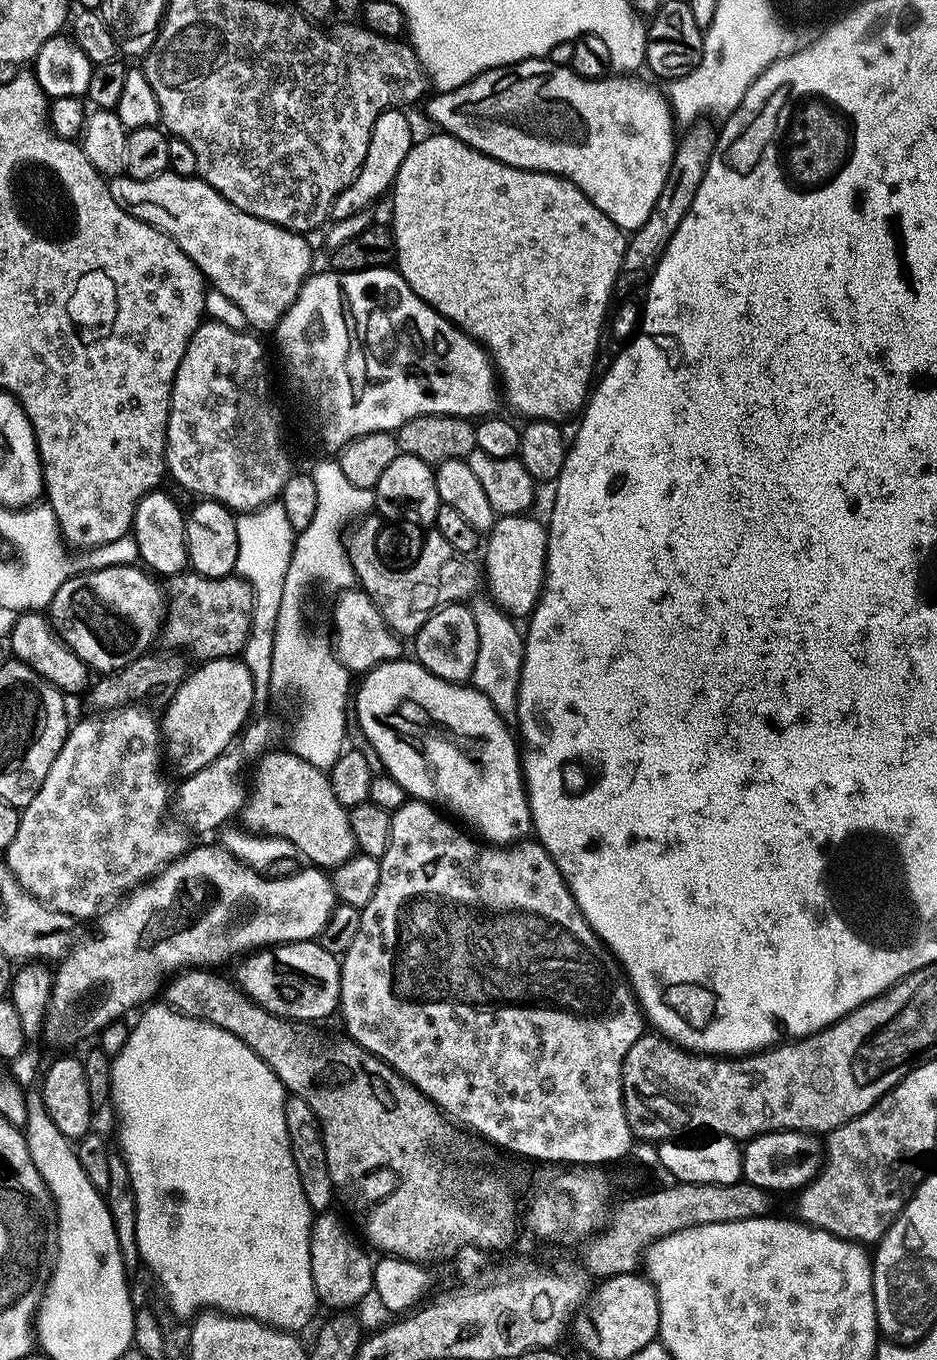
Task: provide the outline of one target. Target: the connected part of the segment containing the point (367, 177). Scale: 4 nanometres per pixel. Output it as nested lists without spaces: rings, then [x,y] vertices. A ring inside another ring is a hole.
[[[393,106],[386,109],[378,118],[372,127],[370,134],[370,146],[366,150],[366,158],[358,170],[358,174],[352,179],[341,192],[335,193],[336,201],[332,204],[332,220],[348,218],[358,211],[367,209],[380,195],[387,193],[396,183],[396,175],[406,158],[410,154],[414,143],[412,136],[412,124],[408,121],[408,116],[399,107]]]

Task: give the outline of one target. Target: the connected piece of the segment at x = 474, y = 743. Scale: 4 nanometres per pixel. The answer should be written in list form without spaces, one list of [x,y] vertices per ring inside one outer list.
[[[404,659],[387,660],[363,673],[364,681],[354,692],[355,723],[356,720],[360,723],[369,746],[384,763],[383,771],[394,777],[409,797],[441,809],[449,808],[444,810],[453,817],[456,815],[457,821],[465,820],[460,822],[469,829],[477,828],[485,841],[496,846],[512,846],[523,841],[523,836],[533,831],[532,814],[528,809],[518,740],[508,733],[505,717],[496,712],[490,698],[476,687],[467,683],[451,684],[430,674],[415,659]]]

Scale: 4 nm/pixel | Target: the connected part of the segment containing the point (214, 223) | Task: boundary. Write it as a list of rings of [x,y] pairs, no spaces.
[[[169,170],[145,180],[136,180],[127,174],[113,176],[107,183],[114,202],[118,202],[122,210],[174,238],[174,242],[178,242],[181,250],[191,258],[194,266],[198,266],[198,270],[215,291],[226,294],[226,298],[230,298],[230,302],[234,302],[234,306],[242,310],[248,328],[257,333],[271,333],[275,329],[276,323],[286,314],[298,290],[313,271],[312,248],[304,241],[307,239],[301,233],[291,232],[289,228],[238,210],[218,195],[205,180],[193,176],[180,176],[177,172]]]

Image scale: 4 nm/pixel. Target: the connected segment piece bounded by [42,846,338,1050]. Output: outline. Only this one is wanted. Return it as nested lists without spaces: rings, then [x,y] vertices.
[[[222,846],[216,848],[196,848],[191,847],[184,855],[173,860],[172,863],[160,869],[151,880],[141,885],[134,892],[129,892],[119,904],[115,905],[111,910],[103,913],[99,917],[100,936],[96,936],[93,940],[88,940],[84,945],[73,947],[72,951],[59,963],[54,972],[54,983],[52,985],[52,998],[48,1001],[48,1015],[44,1017],[43,1039],[48,1039],[50,1043],[57,1044],[58,1047],[64,1048],[60,1050],[68,1050],[71,1044],[76,1044],[79,1040],[84,1040],[87,1036],[95,1037],[104,1031],[105,1028],[115,1025],[119,1016],[127,1014],[131,1008],[139,1009],[141,1006],[147,1005],[152,995],[157,995],[158,984],[156,988],[156,979],[159,976],[167,977],[169,974],[175,973],[177,970],[185,968],[202,968],[211,969],[213,966],[220,966],[223,960],[230,956],[239,957],[241,954],[251,953],[253,950],[264,950],[269,946],[279,946],[281,944],[297,944],[300,940],[315,941],[317,937],[325,931],[328,920],[331,919],[333,909],[338,904],[336,891],[332,885],[332,877],[327,871],[321,870],[315,866],[304,866],[296,870],[291,876],[284,876],[280,879],[268,879],[255,868],[247,868],[240,860],[235,859],[225,851]]]

